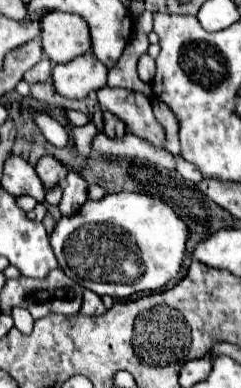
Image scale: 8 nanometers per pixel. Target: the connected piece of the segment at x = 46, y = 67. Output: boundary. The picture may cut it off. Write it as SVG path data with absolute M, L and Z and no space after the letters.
M43 57L31 71L27 71L25 73L25 81L27 83L37 83L37 81L47 81L49 79L49 75L51 75L51 69L53 69L53 63L51 63L51 59L47 59L47 57Z

